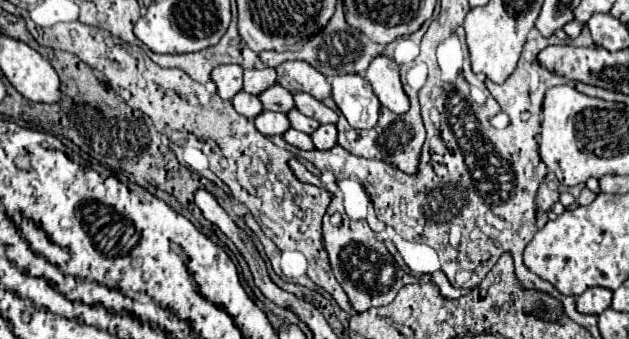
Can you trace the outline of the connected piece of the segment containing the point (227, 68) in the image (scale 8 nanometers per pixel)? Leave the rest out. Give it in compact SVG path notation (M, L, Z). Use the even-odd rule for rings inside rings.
M219 65L213 69L211 77L225 101L231 101L243 89L243 69L239 65Z

